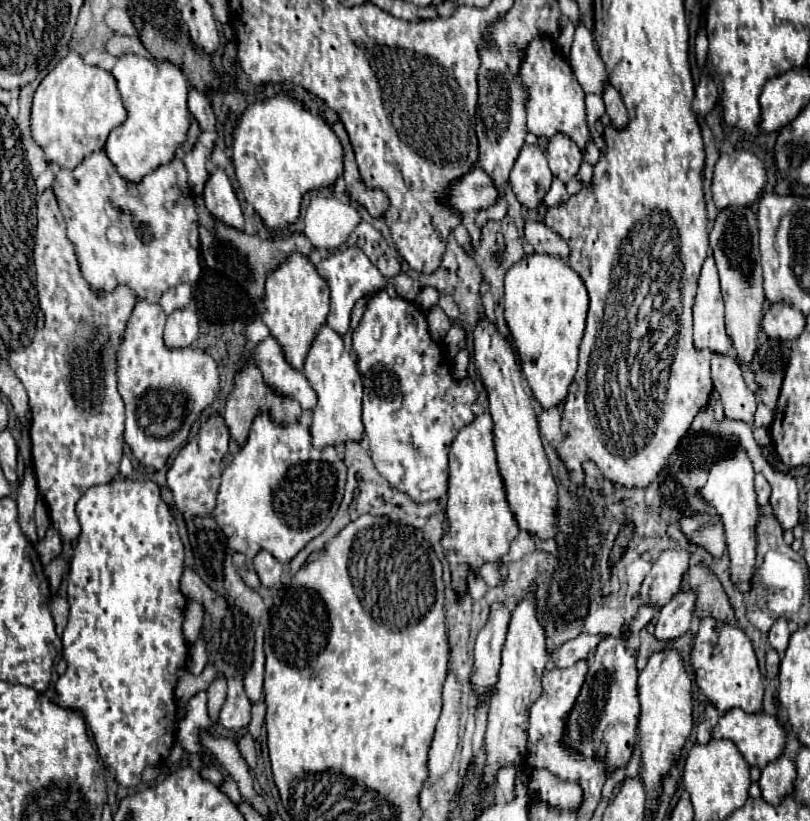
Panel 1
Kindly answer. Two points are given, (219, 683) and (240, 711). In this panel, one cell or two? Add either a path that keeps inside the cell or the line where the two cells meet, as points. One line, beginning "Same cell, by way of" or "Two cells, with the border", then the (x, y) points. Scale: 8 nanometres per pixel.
Two cells, with the border (216, 723), (219, 713), (222, 712), (223, 705), (225, 704), (227, 698), (227, 679)

